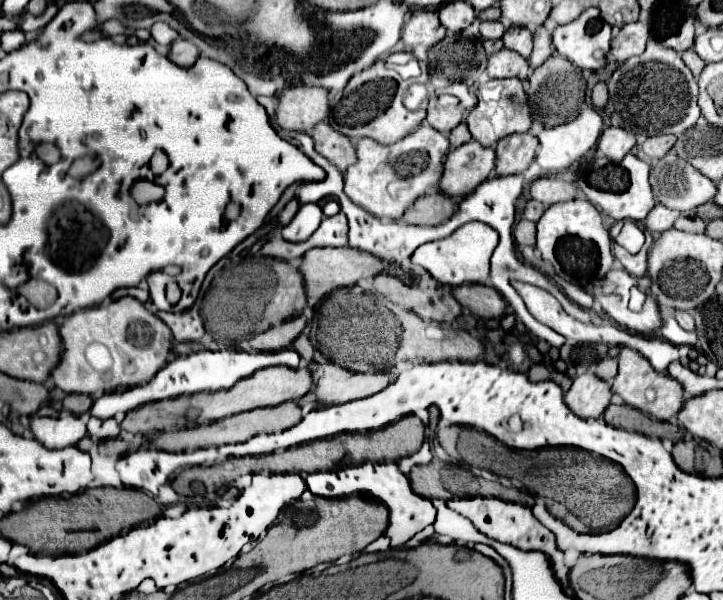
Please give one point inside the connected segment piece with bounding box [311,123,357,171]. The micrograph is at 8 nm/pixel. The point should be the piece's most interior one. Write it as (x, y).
(331, 144)

